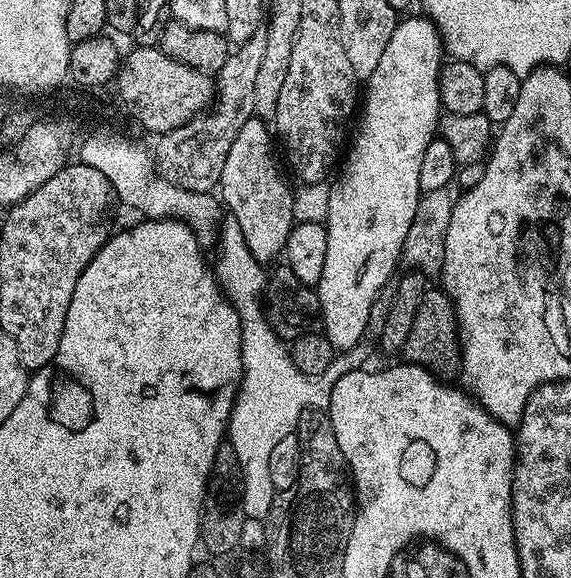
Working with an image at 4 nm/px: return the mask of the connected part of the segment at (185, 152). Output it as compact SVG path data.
M260 27L243 45L227 52L224 67L216 74L216 92L209 108L157 138L158 146L153 146L152 152L161 180L188 192L209 193L219 188L224 159L231 150L232 141L240 127L254 117L252 90L264 56L265 38L266 30Z

